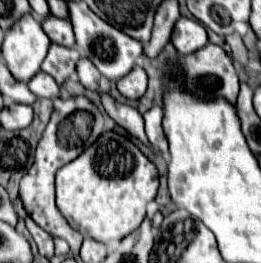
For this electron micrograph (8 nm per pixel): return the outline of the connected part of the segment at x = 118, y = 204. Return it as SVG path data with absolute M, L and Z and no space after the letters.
M104 133L92 147L56 173L56 207L60 213L80 235L104 245L114 245L140 227L146 217L146 205L156 197L156 191L156 167L130 139L118 133Z

